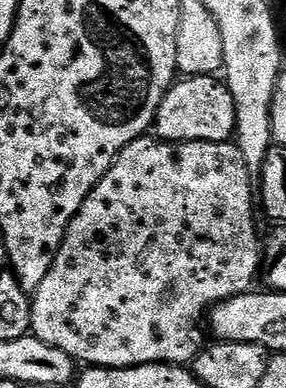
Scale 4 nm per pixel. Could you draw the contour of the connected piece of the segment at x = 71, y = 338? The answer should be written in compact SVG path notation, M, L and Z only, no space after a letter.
M149 134L141 136L119 153L107 174L103 174L101 181L93 187L93 193L83 202L83 206L79 206L75 218L71 218L63 242L59 246L59 254L55 254L55 262L51 270L47 270L47 278L43 278L39 290L32 293L33 309L29 323L31 334L47 342L47 346L63 350L74 362L81 363L82 360L82 365L94 368L134 368L144 364L188 365L200 354L201 349L206 347L203 321L207 313L216 304L222 304L224 300L250 291L254 287L253 279L256 276L258 279L262 271L263 240L262 237L257 237L253 204L255 208L255 180L247 162L243 162L243 154L237 149L236 143L220 144L196 140L171 144Z

